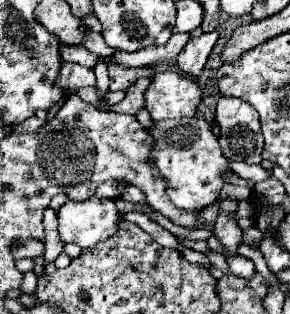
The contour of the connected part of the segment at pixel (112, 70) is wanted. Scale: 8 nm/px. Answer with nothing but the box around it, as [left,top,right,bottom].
[109,64,153,92]

